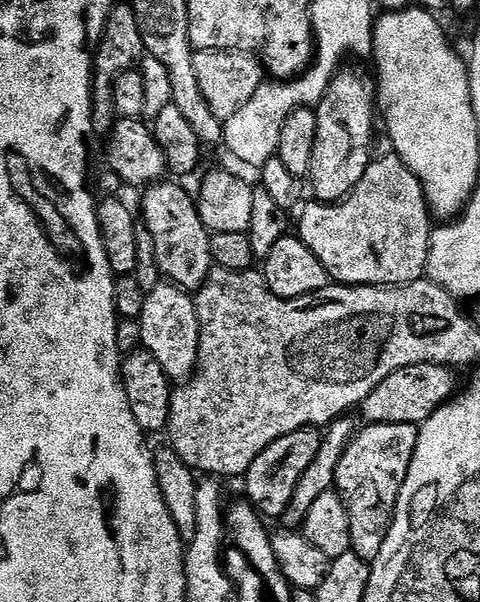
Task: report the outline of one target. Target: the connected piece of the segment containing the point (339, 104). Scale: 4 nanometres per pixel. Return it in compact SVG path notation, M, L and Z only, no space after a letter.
M337 72L328 84L324 97L315 106L318 119L318 135L314 135L314 155L310 155L310 171L307 180L312 181L316 192L315 200L320 203L339 203L351 193L352 188L366 173L368 162L373 160L372 153L372 109L374 113L374 93L356 73Z

